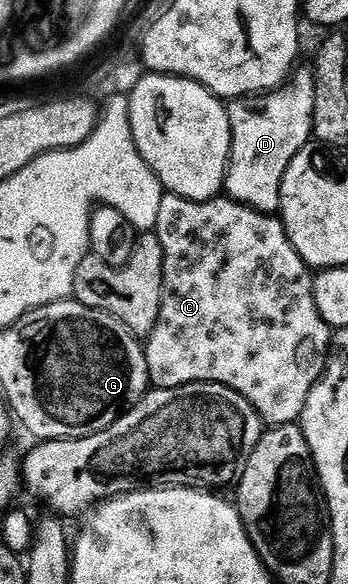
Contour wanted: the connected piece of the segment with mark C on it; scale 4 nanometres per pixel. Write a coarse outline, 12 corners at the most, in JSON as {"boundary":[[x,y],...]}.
{"boundary":[[164,194],[151,387],[302,420],[332,328],[282,218]]}

